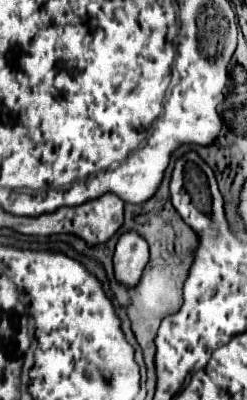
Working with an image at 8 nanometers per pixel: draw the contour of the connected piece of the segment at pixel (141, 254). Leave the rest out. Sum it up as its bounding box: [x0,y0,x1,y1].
[113,229,149,287]

